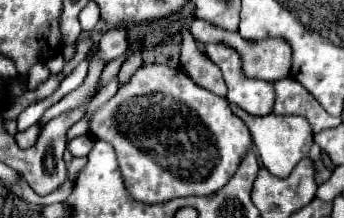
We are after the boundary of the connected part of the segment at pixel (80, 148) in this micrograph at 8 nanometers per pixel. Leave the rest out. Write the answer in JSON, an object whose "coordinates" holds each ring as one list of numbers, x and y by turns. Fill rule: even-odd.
{"coordinates":[[89,134,77,136,77,138,73,138,73,140,67,144,67,148,71,150,73,156,87,156,89,150,91,150,91,146,93,146,93,138,91,138]]}

